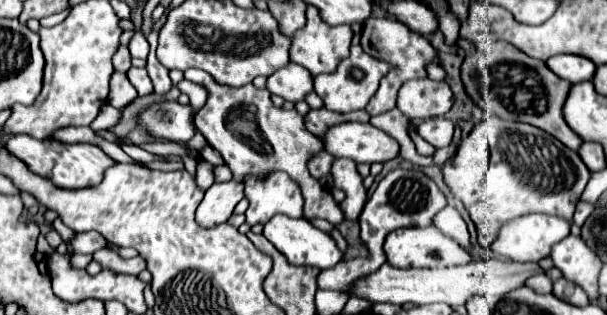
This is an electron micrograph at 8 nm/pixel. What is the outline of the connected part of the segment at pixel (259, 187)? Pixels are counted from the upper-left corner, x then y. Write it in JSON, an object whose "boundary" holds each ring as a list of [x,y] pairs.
{"boundary":[[[272,171],[266,177],[246,177],[246,199],[250,207],[246,211],[246,223],[268,223],[274,215],[302,217],[302,193],[296,181],[282,171]]]}

